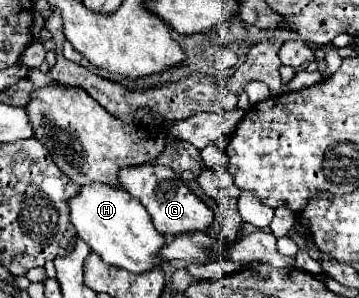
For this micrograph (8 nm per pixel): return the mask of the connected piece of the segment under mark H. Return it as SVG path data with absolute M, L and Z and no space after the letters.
M102 183L80 187L80 195L70 199L70 221L90 251L100 255L108 265L122 267L130 273L146 273L166 263L160 255L160 249L166 245L166 237L154 229L146 207L122 187L114 189Z

